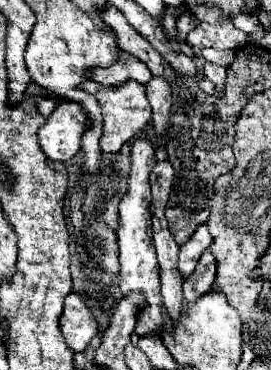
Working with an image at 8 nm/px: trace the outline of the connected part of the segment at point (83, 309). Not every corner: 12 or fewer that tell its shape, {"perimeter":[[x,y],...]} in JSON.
{"perimeter":[[71,292],[59,320],[73,352],[83,352],[99,326],[81,294]]}

